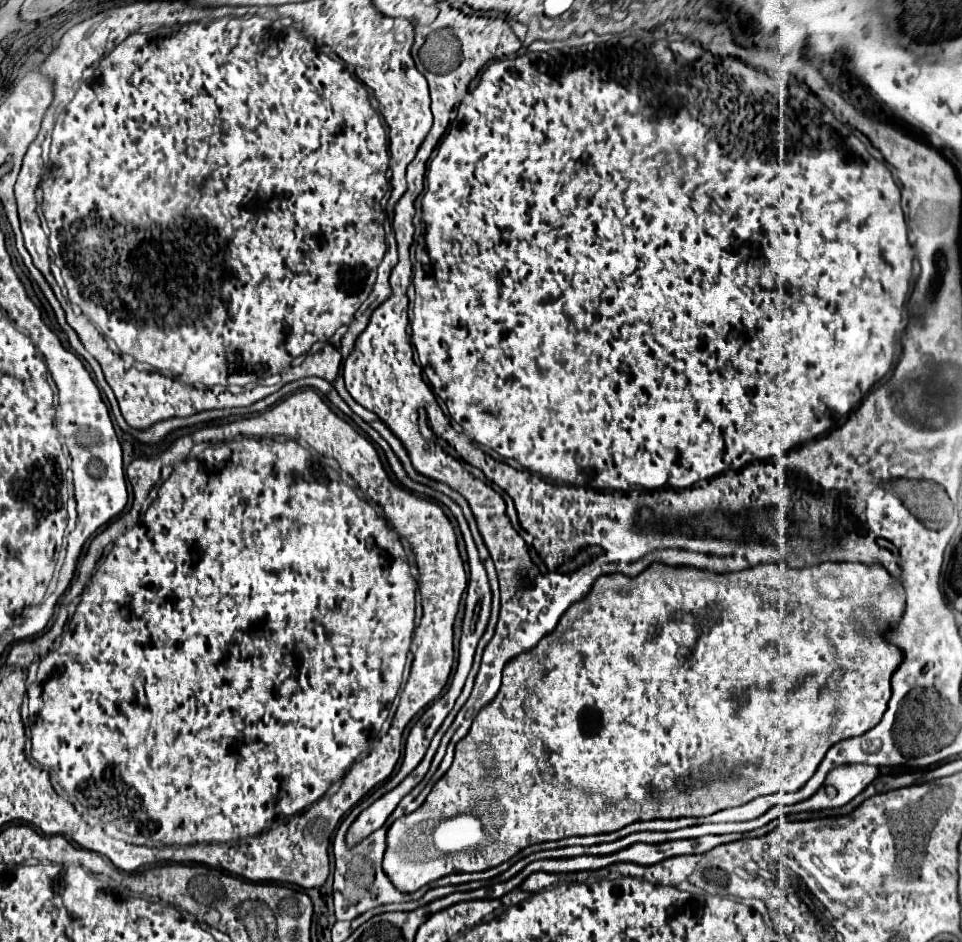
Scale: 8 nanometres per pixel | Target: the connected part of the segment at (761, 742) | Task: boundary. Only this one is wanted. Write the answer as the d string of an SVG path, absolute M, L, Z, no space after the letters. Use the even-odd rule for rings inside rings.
M655 563L637 577L625 577L621 573L599 577L591 593L565 611L553 633L543 637L531 651L525 651L509 661L503 671L503 685L495 701L479 711L469 733L457 743L455 759L449 771L433 785L431 793L419 809L403 815L389 827L387 849L383 857L385 875L401 893L413 893L419 887L451 873L473 873L497 867L533 843L557 841L571 835L611 833L635 821L705 817L727 807L743 805L759 795L801 789L807 779L811 779L829 747L873 729L887 711L891 697L891 675L901 665L903 653L901 649L889 645L883 639L883 633L901 617L903 609L903 587L899 587L899 583L893 583L887 571L867 569L867 565L855 563L821 563L805 569L787 569L773 563L723 575ZM747 589L751 589L751 609L747 609ZM459 813L477 815L483 823L487 839L475 849L461 851L457 855L445 855L435 849L431 831L439 821Z

